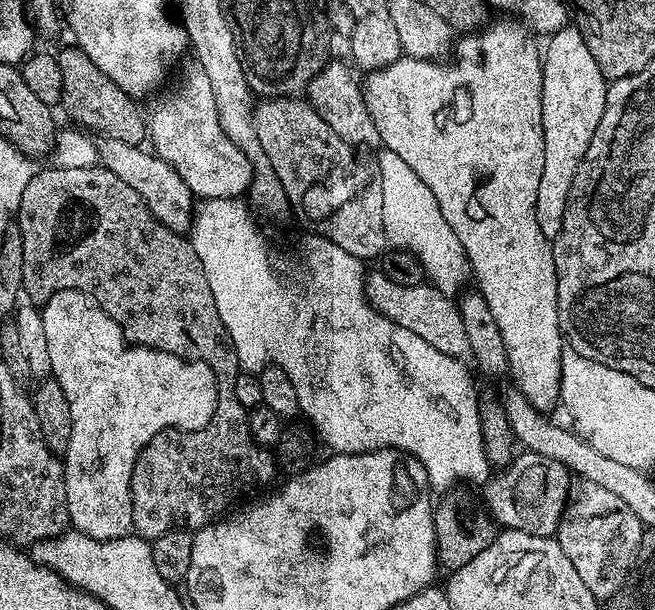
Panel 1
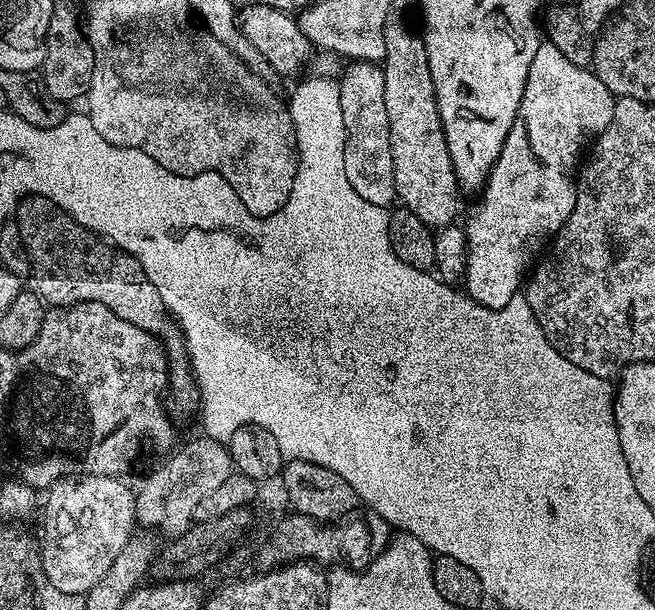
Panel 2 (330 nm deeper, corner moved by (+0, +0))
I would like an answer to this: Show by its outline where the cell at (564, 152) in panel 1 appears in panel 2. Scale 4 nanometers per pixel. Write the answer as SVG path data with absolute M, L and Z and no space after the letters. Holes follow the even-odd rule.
M541 42L538 54L534 54L534 62L530 62L520 115L514 118L514 126L510 126L502 154L498 154L496 164L482 189L484 197L466 223L468 264L465 266L462 284L467 295L476 303L484 308L501 308L521 291L530 269L537 263L546 245L560 231L566 218L570 218L570 210L574 210L576 201L576 171L582 153L597 136L608 129L615 105L612 92L602 86L591 67L574 66L574 62L570 62L570 58L566 58L558 46Z

